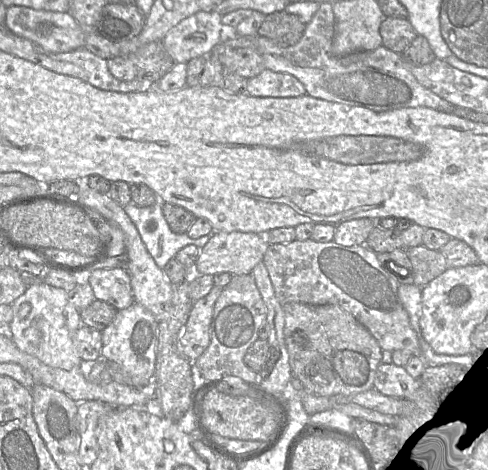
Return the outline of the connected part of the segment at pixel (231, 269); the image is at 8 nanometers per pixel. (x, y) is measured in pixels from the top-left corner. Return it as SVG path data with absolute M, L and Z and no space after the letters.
M214 231L210 240L200 249L193 269L196 274L216 275L230 273L231 275L250 274L253 268L262 261L269 243L264 235L251 232L220 232Z

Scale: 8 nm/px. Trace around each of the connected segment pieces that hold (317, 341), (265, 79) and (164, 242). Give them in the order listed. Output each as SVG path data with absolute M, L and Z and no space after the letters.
M288 302L282 305L282 309L285 316L284 339L288 352L290 369L292 371L292 376L300 382L304 390L318 396L333 397L351 396L374 388L376 370L380 363L382 363L382 348L372 334L361 323L359 323L353 315L334 304L309 305L299 302Z
M264 69L248 79L247 94L257 97L297 97L305 95L306 90L291 74Z
M159 198L157 203L147 207L140 207L135 203L124 206L124 211L137 228L147 251L161 269L183 247L195 246L196 240L170 229L162 211L164 202Z

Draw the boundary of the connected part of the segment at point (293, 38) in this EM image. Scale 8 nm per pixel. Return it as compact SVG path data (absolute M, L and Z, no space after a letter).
M277 11L266 15L258 35L282 47L293 46L304 34L306 24L295 14Z

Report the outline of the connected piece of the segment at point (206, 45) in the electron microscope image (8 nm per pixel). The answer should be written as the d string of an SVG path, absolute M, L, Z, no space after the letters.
M199 11L172 27L162 43L175 63L208 54L221 42L222 16L213 11Z

